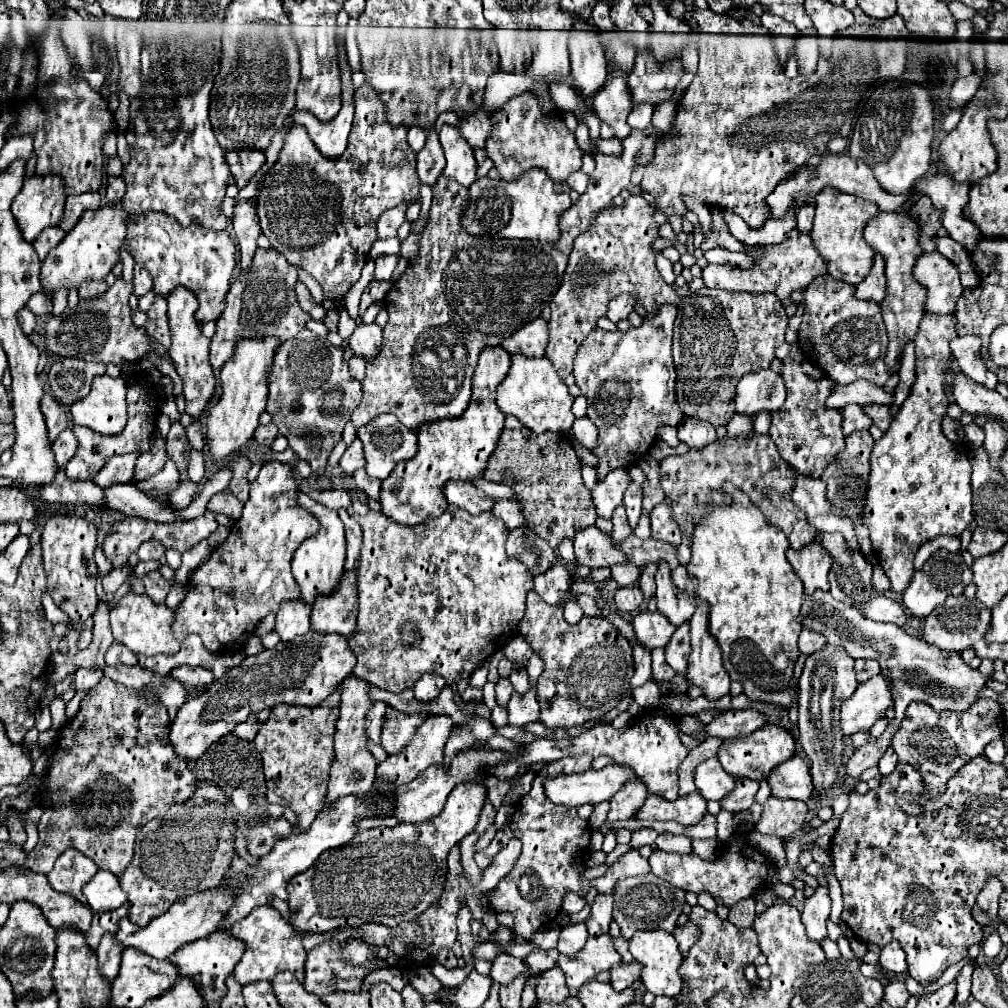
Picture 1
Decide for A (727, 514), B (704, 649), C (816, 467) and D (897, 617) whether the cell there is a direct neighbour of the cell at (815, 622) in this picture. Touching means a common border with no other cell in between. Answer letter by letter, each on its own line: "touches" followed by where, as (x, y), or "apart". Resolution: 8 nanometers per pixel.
A: touches (800, 610)
B: apart
C: apart
D: touches (880, 621)

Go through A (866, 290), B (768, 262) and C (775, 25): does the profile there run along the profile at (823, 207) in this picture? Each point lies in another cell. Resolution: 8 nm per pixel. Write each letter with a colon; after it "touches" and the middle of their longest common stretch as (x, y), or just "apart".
A: touches (868, 272)
B: touches (818, 252)
C: apart

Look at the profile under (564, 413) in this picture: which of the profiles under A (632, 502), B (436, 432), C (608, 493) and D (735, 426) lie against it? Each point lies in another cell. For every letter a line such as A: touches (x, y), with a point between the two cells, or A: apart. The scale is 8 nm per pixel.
A: apart
B: touches (498, 384)
C: apart
D: apart

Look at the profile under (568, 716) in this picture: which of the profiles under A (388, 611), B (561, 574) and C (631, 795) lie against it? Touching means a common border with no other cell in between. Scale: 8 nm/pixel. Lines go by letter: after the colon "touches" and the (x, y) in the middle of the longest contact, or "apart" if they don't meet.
A: touches (524, 609)
B: touches (544, 598)
C: apart

